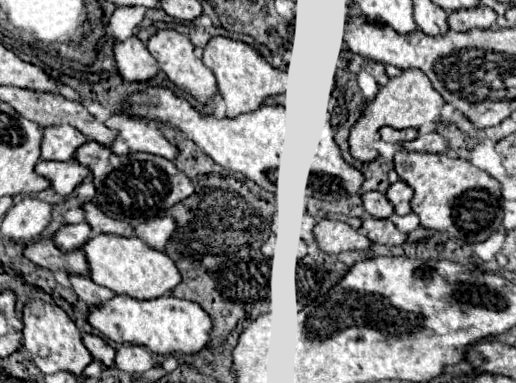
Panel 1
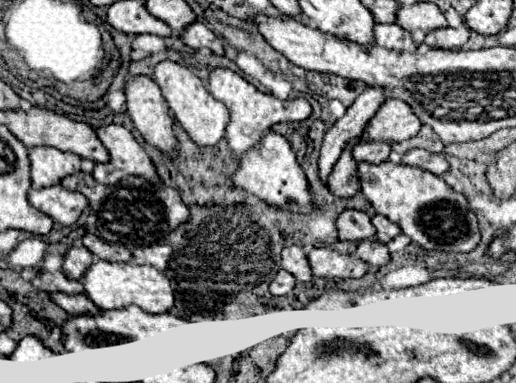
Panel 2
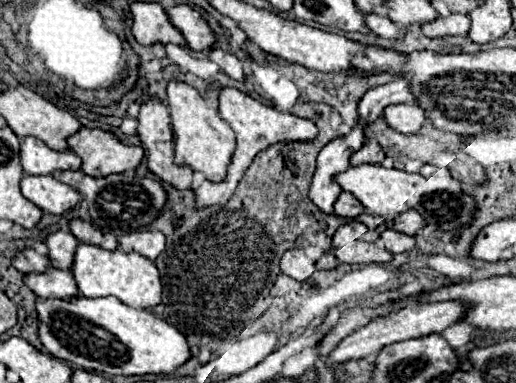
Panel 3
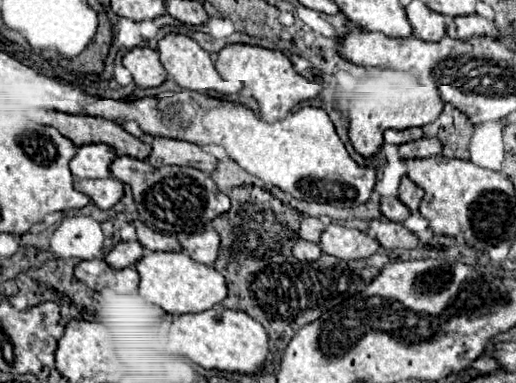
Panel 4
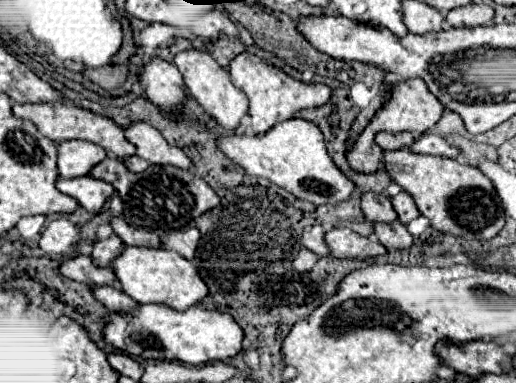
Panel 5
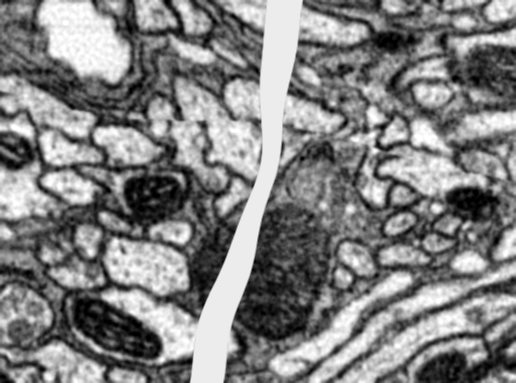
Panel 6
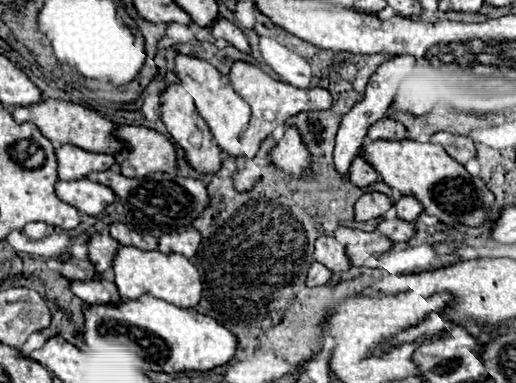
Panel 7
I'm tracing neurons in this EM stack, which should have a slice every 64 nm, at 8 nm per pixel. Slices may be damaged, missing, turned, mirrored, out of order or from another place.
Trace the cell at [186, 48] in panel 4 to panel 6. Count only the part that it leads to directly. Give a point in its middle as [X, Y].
[238, 144]

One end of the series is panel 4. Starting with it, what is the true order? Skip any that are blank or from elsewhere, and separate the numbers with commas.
4, 1, 5, 2, 7, 3, 6

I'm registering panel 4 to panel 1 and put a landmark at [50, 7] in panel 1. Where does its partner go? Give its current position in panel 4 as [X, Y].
[66, 25]

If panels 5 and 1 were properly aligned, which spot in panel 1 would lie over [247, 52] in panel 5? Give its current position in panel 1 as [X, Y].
[222, 41]

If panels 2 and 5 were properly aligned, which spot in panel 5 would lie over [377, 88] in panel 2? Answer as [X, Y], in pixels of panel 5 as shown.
[400, 70]

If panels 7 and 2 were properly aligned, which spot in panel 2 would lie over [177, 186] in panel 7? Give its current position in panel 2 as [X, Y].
[147, 193]

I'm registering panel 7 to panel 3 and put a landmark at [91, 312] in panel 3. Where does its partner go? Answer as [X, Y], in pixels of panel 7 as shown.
[129, 312]

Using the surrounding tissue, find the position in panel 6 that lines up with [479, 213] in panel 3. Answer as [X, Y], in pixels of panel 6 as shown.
[512, 210]

